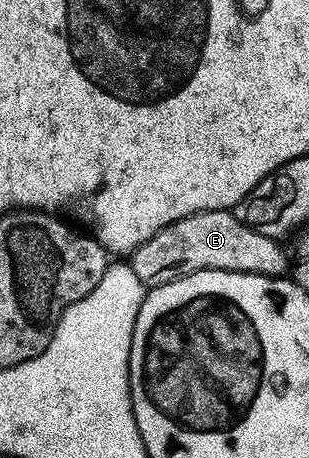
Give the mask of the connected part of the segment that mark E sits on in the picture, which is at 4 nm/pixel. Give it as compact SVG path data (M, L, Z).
M208 210L187 216L151 236L131 254L135 276L146 288L162 286L177 278L186 278L200 270L226 270L236 274L262 274L280 278L286 273L289 258L282 243L245 226L236 213Z

